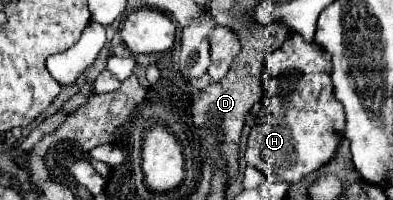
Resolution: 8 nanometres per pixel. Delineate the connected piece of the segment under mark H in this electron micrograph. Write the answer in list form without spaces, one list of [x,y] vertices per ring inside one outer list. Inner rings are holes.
[[[291,33],[287,41],[267,57],[261,71],[261,83],[263,83],[261,111],[257,113],[247,139],[247,153],[245,153],[247,165],[265,171],[265,175],[279,175],[287,183],[299,183],[305,175],[317,171],[333,157],[343,137],[345,115],[341,103],[333,93],[329,71],[331,71],[329,53],[321,51],[317,43],[307,43],[299,33]]]

